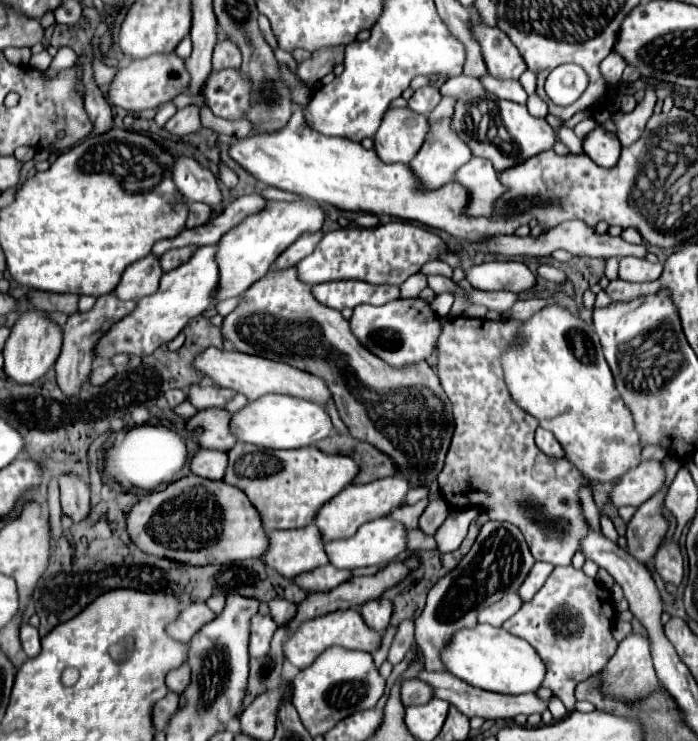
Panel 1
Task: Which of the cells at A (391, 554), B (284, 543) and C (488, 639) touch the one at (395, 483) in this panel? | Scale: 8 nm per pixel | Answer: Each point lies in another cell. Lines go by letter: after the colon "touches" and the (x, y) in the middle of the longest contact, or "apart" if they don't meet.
A: touches (358, 528)
B: touches (321, 532)
C: apart

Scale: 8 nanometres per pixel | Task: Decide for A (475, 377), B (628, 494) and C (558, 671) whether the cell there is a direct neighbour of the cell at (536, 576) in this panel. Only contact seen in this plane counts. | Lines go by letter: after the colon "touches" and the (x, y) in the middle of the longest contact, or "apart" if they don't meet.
A: touches (545, 562)
B: apart
C: touches (541, 587)

